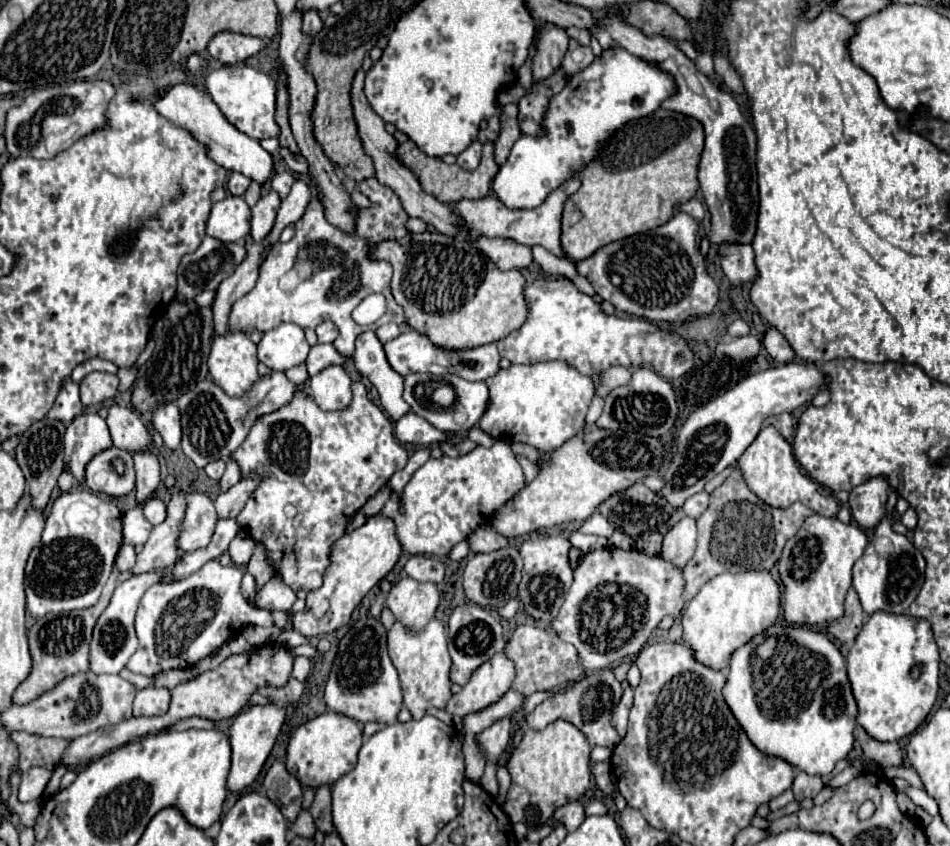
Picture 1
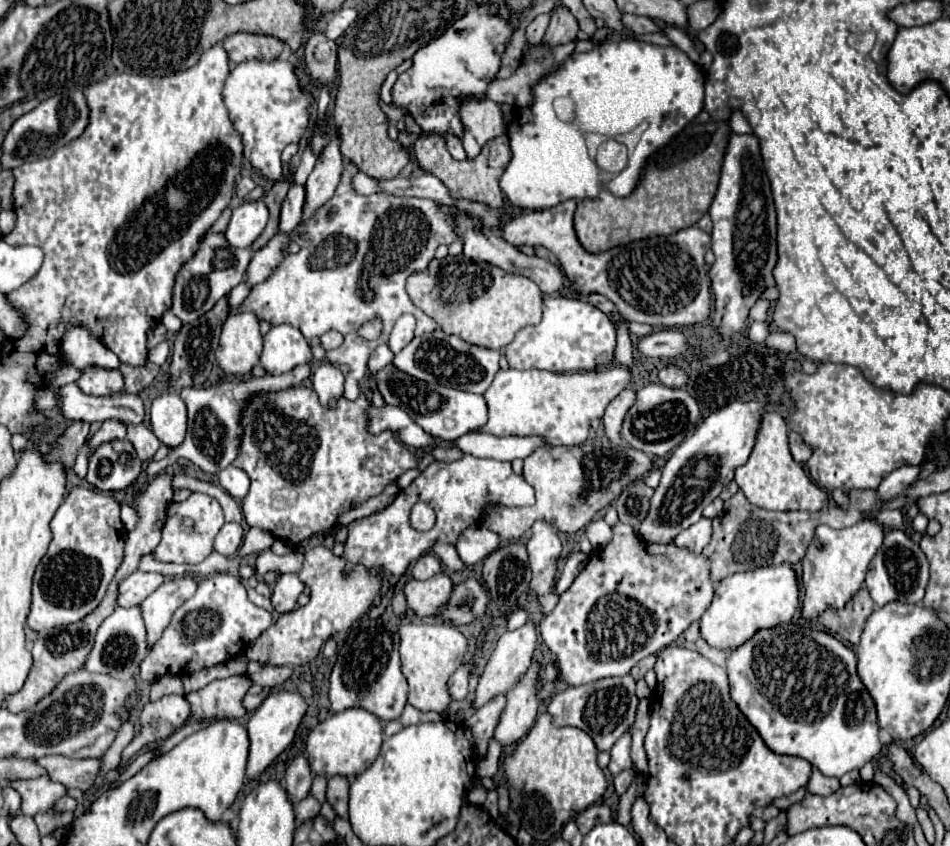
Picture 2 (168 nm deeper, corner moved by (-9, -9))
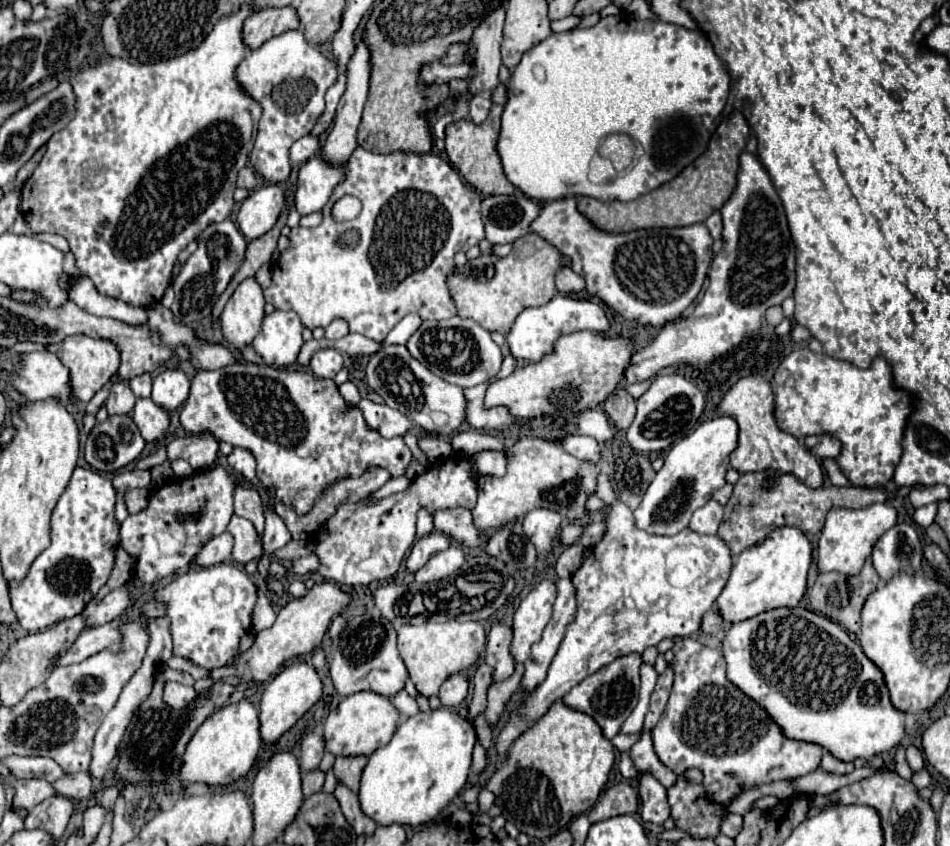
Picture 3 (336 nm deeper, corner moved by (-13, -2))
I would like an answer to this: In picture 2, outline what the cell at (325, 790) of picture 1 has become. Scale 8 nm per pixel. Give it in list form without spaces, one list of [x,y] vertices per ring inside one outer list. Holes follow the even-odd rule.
[[[332,777],[328,781],[326,801],[332,805],[338,817],[348,817],[348,779],[346,777]]]

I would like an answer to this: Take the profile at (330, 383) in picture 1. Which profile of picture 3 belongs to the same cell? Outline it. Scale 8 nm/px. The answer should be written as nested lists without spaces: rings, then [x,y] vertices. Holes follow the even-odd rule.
[[[322,348],[312,354],[310,368],[318,378],[334,378],[342,368],[342,354],[336,348]]]

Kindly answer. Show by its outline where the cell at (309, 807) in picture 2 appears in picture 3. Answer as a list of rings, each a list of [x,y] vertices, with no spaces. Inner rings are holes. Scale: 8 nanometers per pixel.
[[[320,768],[302,774],[302,788],[304,788],[304,796],[310,796],[310,794],[322,790],[322,786],[324,786],[324,772],[322,772]]]

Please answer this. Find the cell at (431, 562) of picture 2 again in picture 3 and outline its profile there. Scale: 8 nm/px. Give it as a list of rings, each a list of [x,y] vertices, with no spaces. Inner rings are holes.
[[[438,530],[430,532],[428,536],[424,536],[424,538],[420,538],[420,540],[414,542],[412,552],[410,552],[410,556],[406,558],[406,568],[408,568],[410,572],[420,570],[434,552],[442,552],[442,550],[446,550],[448,546],[450,546],[450,540],[448,540],[446,534],[442,534],[442,532],[438,532]]]

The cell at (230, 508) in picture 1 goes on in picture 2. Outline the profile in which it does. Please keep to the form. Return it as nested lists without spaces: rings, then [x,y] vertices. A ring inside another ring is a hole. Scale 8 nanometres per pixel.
[[[224,523],[220,533],[214,541],[214,551],[218,551],[224,557],[230,557],[238,551],[242,543],[242,525],[240,523]]]

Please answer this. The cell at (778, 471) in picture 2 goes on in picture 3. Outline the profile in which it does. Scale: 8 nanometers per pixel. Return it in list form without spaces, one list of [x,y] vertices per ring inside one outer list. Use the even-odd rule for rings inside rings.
[[[760,374],[740,378],[722,396],[716,412],[720,416],[730,416],[738,422],[738,446],[730,454],[730,466],[738,472],[754,472],[754,470],[766,470],[766,468],[782,470],[798,476],[810,488],[822,486],[824,472],[818,458],[798,438],[778,428],[772,410],[774,410],[774,394],[772,394],[770,382]]]

